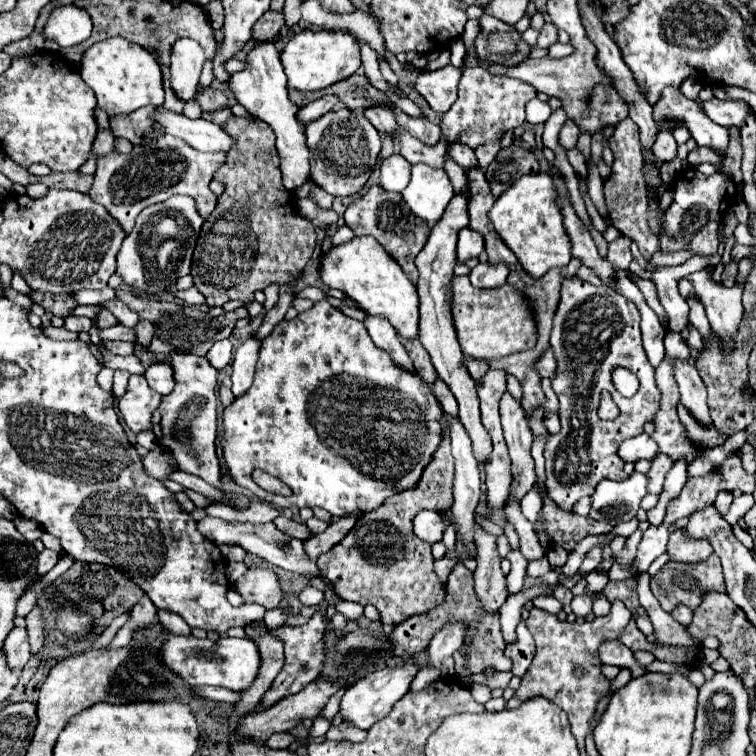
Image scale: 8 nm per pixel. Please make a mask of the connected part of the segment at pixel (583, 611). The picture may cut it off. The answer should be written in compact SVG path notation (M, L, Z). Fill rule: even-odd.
M575 596L571 602L571 608L577 618L585 618L591 612L591 604L593 604L591 596Z

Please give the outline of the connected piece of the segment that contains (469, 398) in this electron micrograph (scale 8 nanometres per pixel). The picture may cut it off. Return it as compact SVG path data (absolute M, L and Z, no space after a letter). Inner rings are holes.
M465 190L457 196L453 196L449 208L445 208L441 220L431 228L429 240L425 248L417 254L415 264L419 270L419 282L417 282L417 294L419 294L419 340L423 348L429 352L431 362L439 374L439 378L451 388L459 402L459 420L465 426L471 442L473 442L473 452L479 462L485 462L489 456L491 440L489 434L485 432L481 424L481 414L479 414L479 404L477 404L477 388L473 378L467 372L467 366L463 362L463 352L459 348L455 328L449 320L449 300L451 300L451 278L453 278L453 268L457 264L455 258L455 244L457 244L457 234L461 228L469 224L469 214L467 214L467 204L465 204Z

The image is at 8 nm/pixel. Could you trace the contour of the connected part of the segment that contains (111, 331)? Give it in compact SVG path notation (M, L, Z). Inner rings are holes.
M120 323L113 327L101 329L99 337L103 341L122 340L122 341L135 342L136 340L134 329L128 328Z

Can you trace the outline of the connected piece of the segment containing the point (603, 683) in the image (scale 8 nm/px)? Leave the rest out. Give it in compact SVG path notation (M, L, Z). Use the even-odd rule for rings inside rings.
M615 600L611 606L611 612L603 618L593 618L591 622L561 622L555 614L541 610L541 608L531 608L531 614L527 618L527 628L535 638L537 650L535 658L527 670L527 674L521 678L521 686L515 692L515 696L507 702L507 708L519 708L519 704L527 702L529 698L543 696L551 700L553 704L561 706L567 716L569 724L573 730L575 738L581 738L579 752L585 752L585 736L591 730L591 720L597 710L597 702L605 698L611 692L611 682L607 676L601 672L601 658L599 658L599 648L601 644L609 640L619 640L619 634L623 628L629 624L631 612L625 608L621 600ZM583 666L585 676L579 680L573 676L573 668Z

